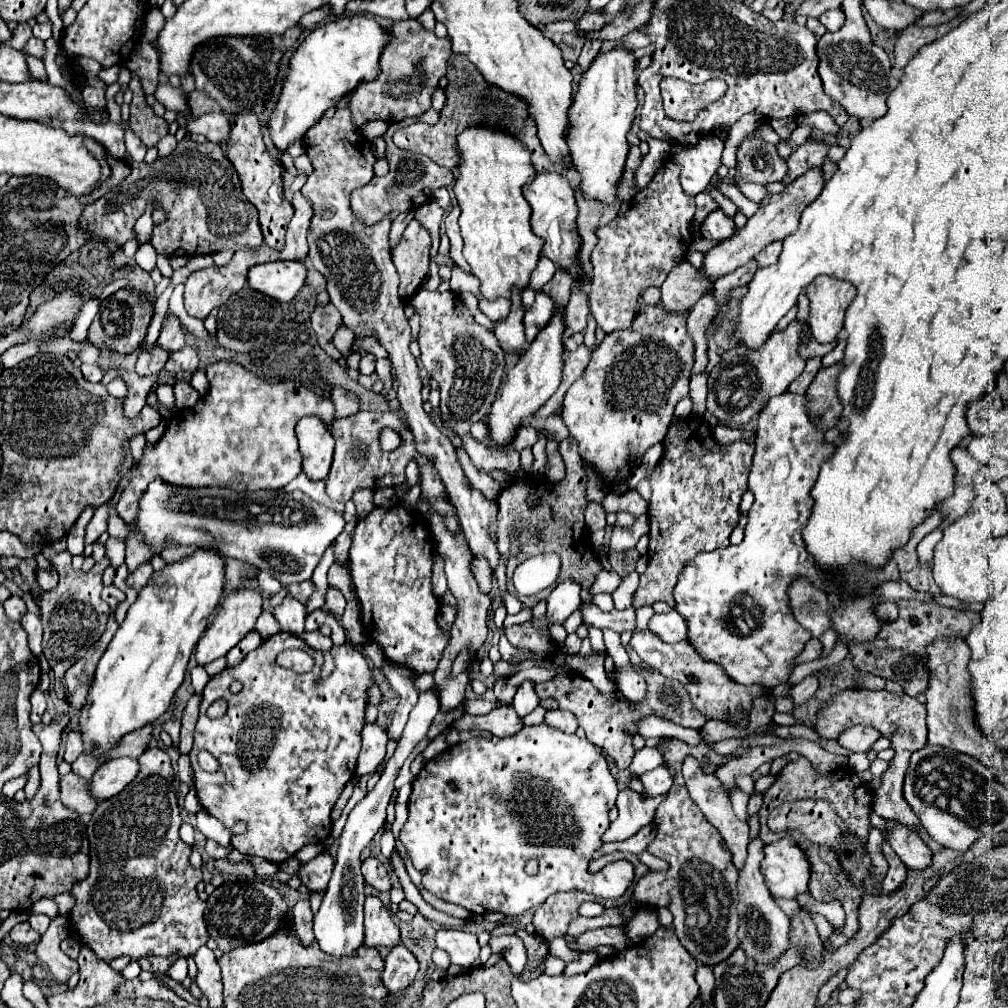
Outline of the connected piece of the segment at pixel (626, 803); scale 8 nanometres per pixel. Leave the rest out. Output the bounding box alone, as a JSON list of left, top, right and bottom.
[602,786,666,842]

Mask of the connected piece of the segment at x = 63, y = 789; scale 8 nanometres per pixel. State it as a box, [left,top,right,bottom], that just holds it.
[60,774,96,814]

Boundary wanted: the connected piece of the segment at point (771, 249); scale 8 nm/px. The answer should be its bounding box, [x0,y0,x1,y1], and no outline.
[756,242,782,268]

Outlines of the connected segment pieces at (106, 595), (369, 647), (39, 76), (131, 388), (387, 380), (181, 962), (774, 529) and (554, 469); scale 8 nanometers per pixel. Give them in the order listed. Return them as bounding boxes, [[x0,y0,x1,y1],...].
[[102,584,126,608],[364,642,384,668],[26,55,48,82],[120,368,193,418],[376,358,392,400],[167,958,188,982],[674,392,842,688],[546,434,564,482]]

